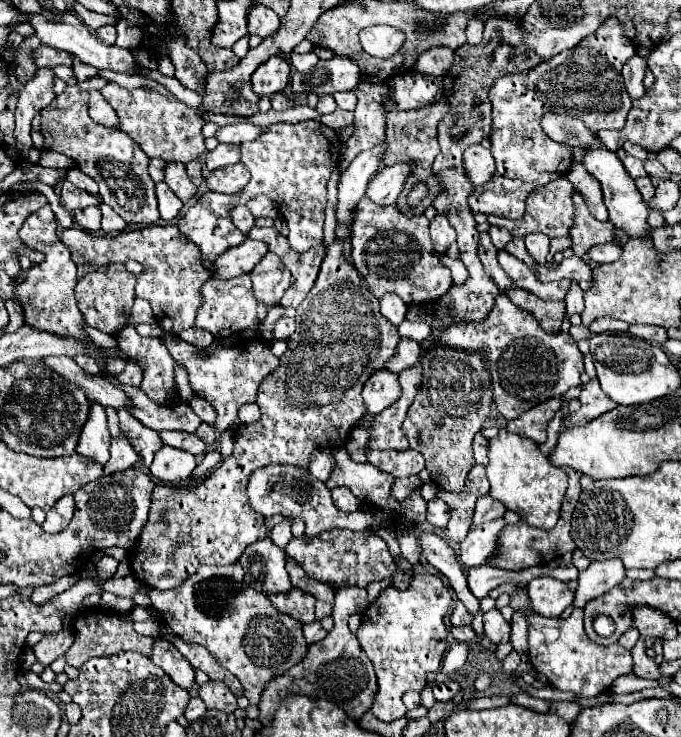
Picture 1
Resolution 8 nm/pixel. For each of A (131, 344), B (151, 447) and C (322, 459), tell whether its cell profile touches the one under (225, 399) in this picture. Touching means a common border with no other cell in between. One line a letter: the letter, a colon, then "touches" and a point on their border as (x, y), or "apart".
A: touches (167, 350)
B: apart
C: apart

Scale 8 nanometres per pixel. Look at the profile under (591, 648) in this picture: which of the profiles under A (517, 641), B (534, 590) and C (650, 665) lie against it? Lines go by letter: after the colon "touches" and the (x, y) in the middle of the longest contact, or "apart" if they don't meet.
A: touches (528, 634)
B: touches (547, 616)
C: touches (632, 660)

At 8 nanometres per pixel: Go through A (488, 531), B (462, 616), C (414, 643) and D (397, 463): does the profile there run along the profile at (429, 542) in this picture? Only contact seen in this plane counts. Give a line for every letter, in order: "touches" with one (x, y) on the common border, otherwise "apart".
A: touches (461, 564)
B: touches (465, 607)
C: touches (452, 592)
D: apart

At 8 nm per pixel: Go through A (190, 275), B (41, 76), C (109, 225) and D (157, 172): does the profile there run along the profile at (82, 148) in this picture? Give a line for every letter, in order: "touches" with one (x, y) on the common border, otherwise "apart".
A: touches (145, 226)
B: touches (48, 105)
C: touches (116, 212)
D: touches (149, 172)

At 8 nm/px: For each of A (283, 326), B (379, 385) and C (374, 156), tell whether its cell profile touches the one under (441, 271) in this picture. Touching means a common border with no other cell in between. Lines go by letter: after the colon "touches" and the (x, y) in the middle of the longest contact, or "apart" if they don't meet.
A: apart
B: apart
C: touches (351, 228)

